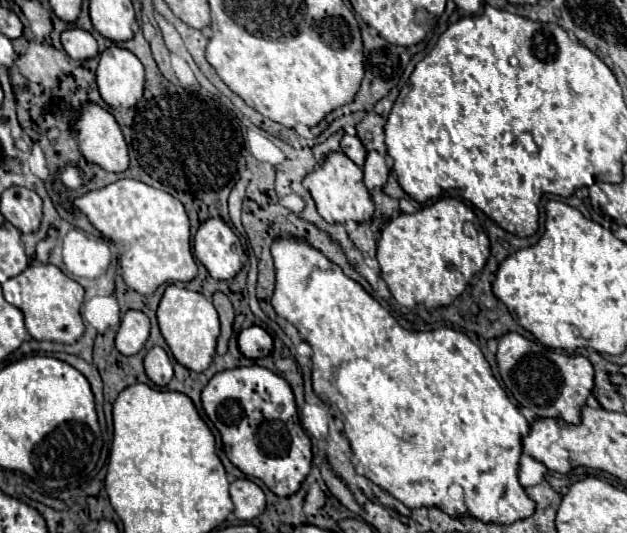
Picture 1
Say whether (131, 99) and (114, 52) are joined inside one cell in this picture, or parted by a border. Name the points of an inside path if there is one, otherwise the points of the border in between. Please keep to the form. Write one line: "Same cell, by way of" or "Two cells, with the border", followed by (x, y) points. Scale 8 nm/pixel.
Same cell, by way of (123, 76), (120, 63)

